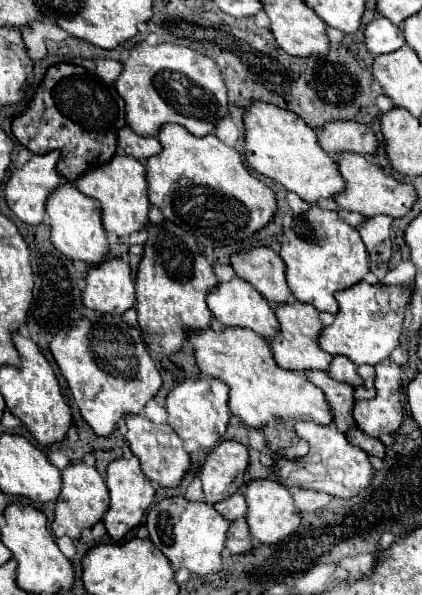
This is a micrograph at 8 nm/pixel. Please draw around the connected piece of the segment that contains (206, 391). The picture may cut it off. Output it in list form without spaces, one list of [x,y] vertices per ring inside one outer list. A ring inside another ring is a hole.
[[[185,379],[177,387],[173,387],[165,399],[165,409],[169,413],[167,423],[183,441],[193,439],[203,449],[211,449],[227,429],[227,393],[229,387],[219,379]]]

